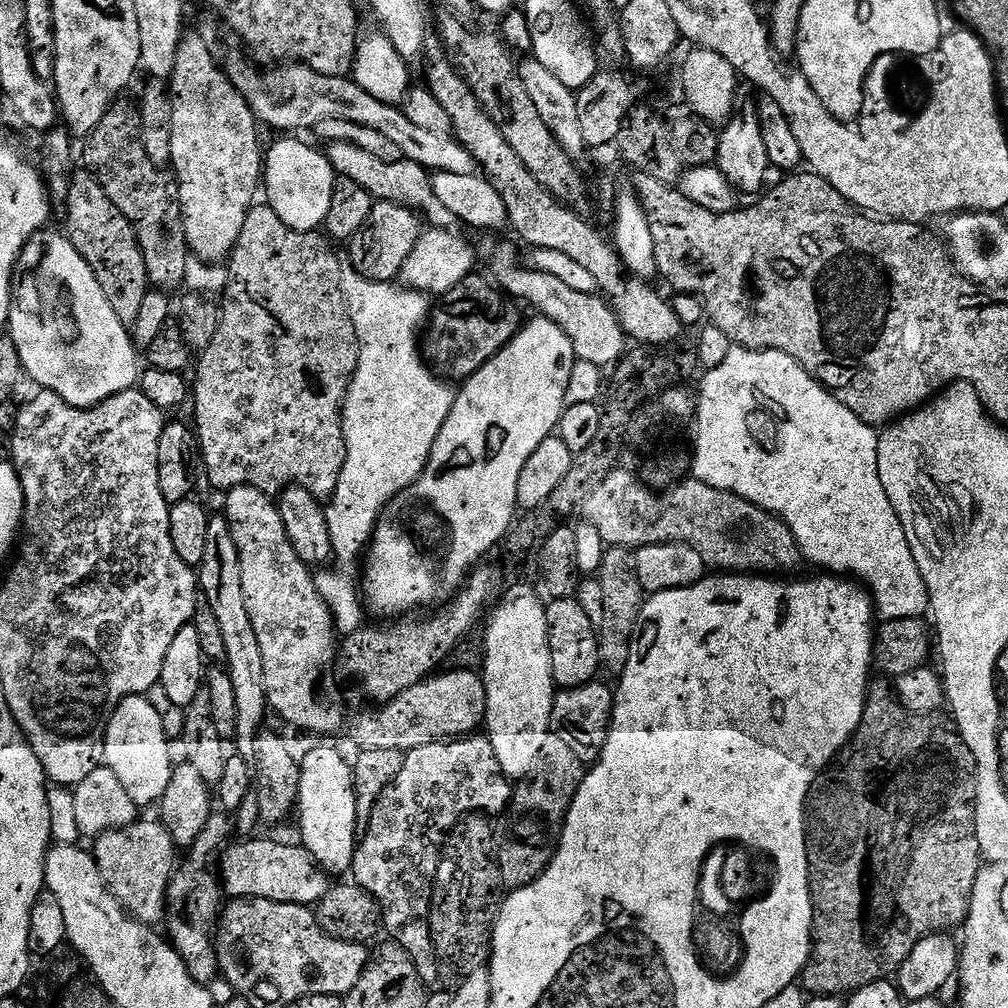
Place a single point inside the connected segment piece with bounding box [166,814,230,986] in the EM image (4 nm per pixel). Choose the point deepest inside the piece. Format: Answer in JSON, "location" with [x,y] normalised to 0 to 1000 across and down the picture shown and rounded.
{"location":[191,903]}

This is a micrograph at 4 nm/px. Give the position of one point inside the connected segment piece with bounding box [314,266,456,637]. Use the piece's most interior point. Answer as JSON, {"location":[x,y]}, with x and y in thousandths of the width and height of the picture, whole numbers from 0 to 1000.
{"location":[392,405]}

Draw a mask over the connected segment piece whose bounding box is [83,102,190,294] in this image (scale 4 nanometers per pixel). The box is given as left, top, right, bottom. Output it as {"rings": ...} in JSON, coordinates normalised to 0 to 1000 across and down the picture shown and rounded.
{"rings":[[[112,102],[99,124],[85,137],[82,166],[94,175],[109,200],[113,200],[116,211],[129,223],[139,242],[141,256],[145,256],[148,283],[171,292],[183,281],[188,253],[179,211],[179,187],[170,170],[149,161],[139,140],[136,104],[119,102]]]}

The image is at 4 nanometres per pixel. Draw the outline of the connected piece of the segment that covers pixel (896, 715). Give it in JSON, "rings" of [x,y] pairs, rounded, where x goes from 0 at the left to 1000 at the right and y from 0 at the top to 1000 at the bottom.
{"rings":[[[866,674],[862,678],[861,694],[857,697],[855,716],[849,721],[849,727],[829,747],[828,754],[806,778],[806,783],[802,786],[802,797],[798,799],[800,811],[798,834],[802,848],[802,874],[806,888],[806,948],[796,965],[796,979],[799,985],[808,988],[837,990],[850,984],[852,980],[888,969],[892,965],[895,954],[903,950],[903,942],[907,942],[907,938],[911,938],[915,931],[944,923],[940,921],[951,922],[960,909],[966,875],[974,860],[968,826],[968,757],[966,748],[962,748],[962,740],[954,736],[952,726],[939,709],[916,710],[905,706],[893,695],[886,680],[880,674],[872,674]]]}

